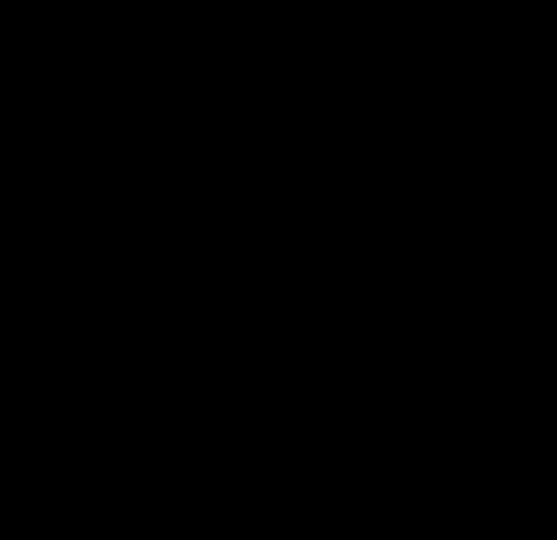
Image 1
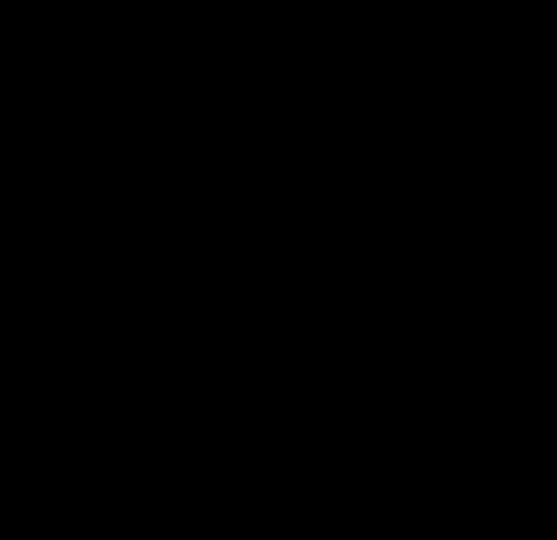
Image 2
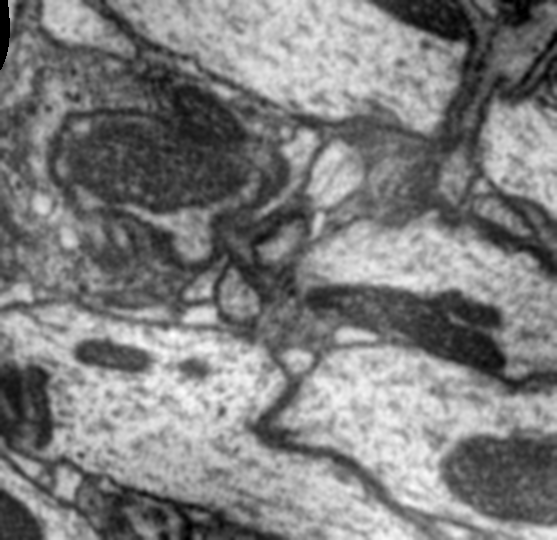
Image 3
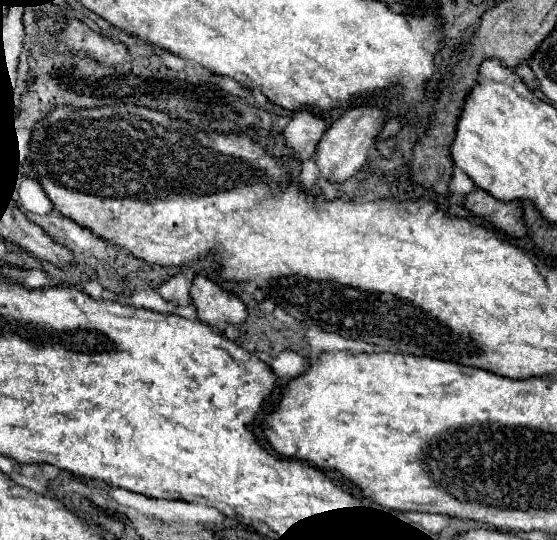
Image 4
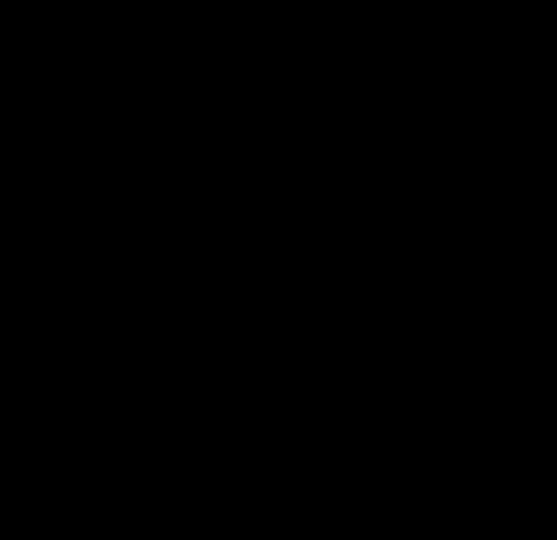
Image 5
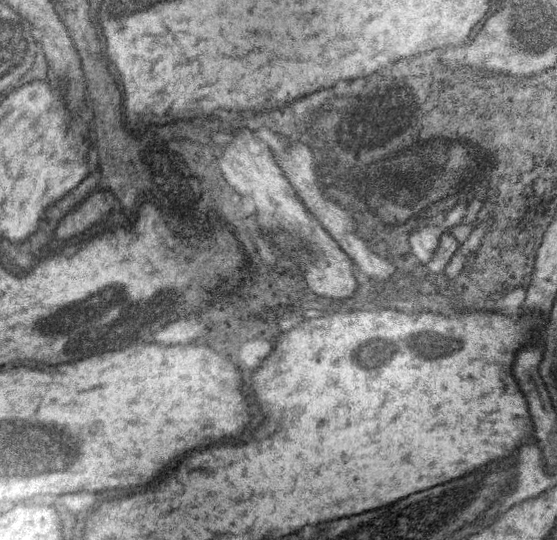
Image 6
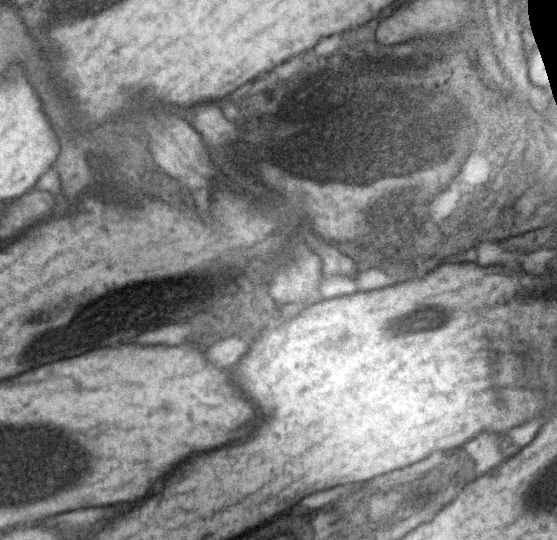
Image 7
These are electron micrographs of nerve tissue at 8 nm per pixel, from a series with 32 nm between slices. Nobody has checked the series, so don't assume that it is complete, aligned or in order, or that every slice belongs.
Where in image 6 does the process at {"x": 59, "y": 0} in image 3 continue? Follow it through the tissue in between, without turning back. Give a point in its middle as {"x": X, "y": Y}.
{"x": 526, "y": 37}

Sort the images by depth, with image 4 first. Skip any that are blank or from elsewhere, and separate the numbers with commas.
4, 7, 3, 6

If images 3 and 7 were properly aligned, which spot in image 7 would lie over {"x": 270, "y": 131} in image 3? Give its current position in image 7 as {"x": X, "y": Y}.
{"x": 247, "y": 111}

